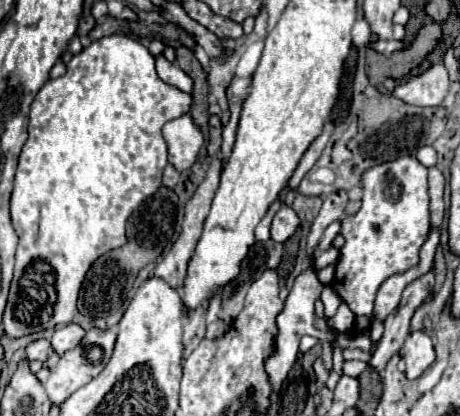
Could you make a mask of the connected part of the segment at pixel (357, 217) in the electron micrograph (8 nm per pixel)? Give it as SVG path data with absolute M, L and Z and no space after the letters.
M405 155L395 161L387 161L381 165L375 165L367 169L361 177L363 185L363 201L361 209L355 215L345 215L341 219L341 235L345 237L345 245L339 251L339 261L335 269L335 277L331 287L339 293L339 297L349 305L349 309L355 313L355 329L357 333L365 331L369 327L369 317L375 301L375 293L379 285L395 275L405 273L407 269L415 267L419 263L419 249L425 243L429 235L429 195L427 195L427 167L423 167L417 157Z

